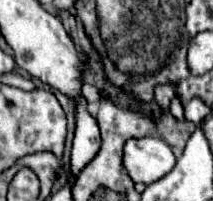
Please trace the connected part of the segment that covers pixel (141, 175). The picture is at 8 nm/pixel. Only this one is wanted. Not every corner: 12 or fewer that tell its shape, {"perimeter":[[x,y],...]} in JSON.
{"perimeter":[[131,138],[123,166],[133,182],[153,184],[175,156],[161,138]]}

